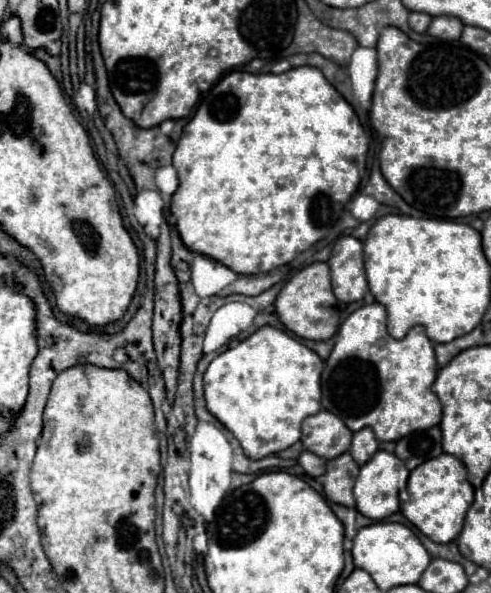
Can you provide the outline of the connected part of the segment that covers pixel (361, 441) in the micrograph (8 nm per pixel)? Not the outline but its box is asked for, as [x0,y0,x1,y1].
[349,427,379,465]

